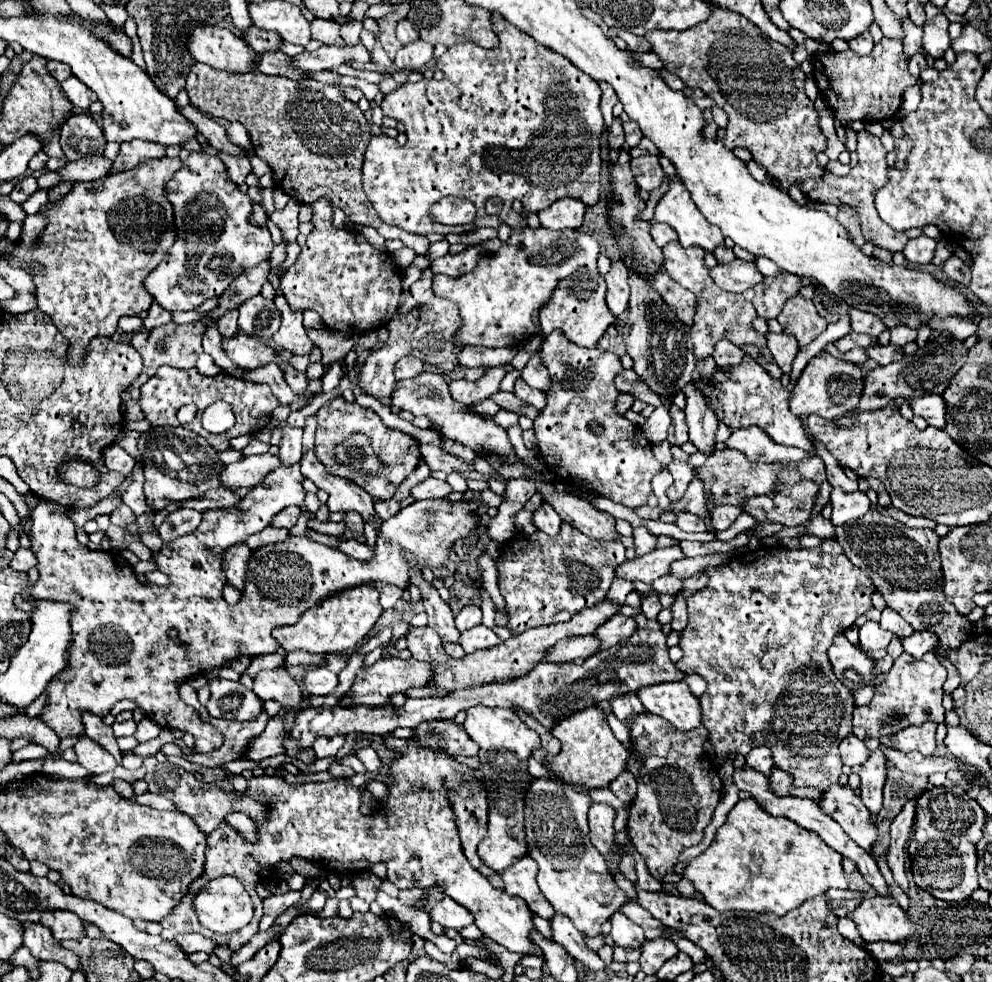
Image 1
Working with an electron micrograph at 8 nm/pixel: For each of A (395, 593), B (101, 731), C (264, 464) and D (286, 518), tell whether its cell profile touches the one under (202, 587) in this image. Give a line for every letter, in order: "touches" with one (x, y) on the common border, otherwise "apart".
A: touches (378, 590)
B: touches (88, 711)
C: touches (263, 477)
D: touches (282, 509)

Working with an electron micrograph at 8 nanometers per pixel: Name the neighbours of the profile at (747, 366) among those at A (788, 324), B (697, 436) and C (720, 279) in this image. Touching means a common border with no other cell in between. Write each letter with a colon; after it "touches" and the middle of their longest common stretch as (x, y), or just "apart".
A: apart
B: touches (707, 403)
C: apart

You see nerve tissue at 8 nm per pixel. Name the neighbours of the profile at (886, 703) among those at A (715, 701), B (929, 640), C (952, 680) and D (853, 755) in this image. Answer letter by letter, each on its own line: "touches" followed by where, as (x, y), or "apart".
A: touches (851, 719)
B: touches (917, 657)
C: touches (944, 669)
D: touches (861, 740)

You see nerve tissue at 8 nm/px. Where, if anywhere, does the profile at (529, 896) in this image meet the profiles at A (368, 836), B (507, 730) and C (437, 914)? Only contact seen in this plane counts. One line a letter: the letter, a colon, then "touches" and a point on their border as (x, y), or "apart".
A: touches (519, 898)
B: touches (512, 863)
C: apart

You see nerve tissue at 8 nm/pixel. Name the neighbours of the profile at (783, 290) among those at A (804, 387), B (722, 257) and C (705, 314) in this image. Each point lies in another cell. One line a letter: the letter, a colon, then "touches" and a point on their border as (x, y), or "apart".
A: apart
B: apart
C: touches (754, 308)

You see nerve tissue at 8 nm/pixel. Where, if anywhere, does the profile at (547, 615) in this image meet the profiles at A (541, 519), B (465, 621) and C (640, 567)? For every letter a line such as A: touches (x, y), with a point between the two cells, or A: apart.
A: touches (548, 534)
B: apart
C: touches (617, 567)

